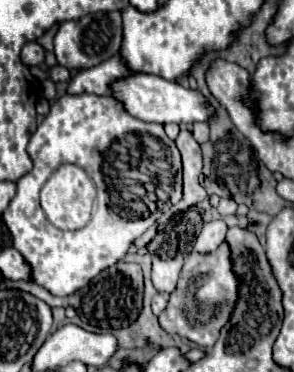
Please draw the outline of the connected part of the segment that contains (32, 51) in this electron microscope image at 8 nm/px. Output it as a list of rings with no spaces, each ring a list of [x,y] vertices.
[[[26,43],[22,47],[22,61],[24,65],[40,65],[44,61],[44,49],[38,45],[38,43]]]

